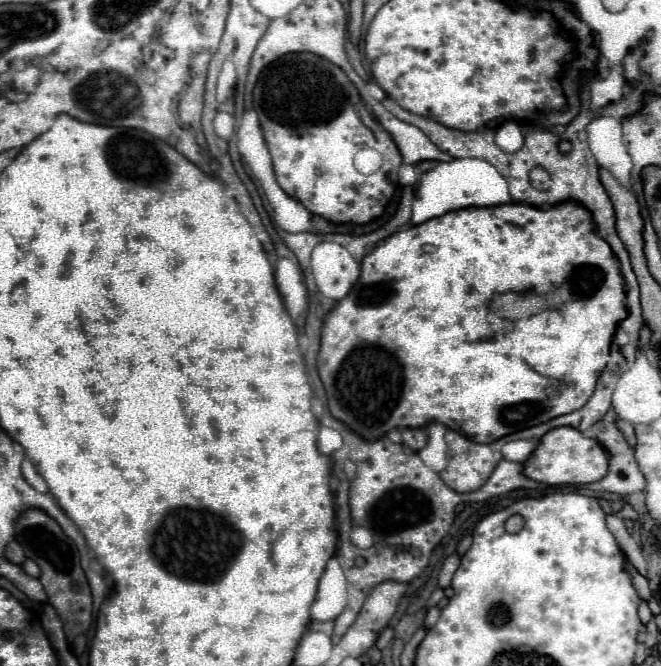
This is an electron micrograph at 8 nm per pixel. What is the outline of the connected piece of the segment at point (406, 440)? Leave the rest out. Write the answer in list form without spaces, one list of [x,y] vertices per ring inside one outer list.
[[[402,429],[400,433],[402,433],[402,443],[412,451],[420,451],[428,441],[426,429]]]

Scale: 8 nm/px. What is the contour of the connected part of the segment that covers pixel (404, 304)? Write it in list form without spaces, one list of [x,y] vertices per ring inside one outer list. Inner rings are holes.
[[[562,201],[546,209],[532,207],[526,203],[506,203],[496,207],[468,207],[468,209],[448,211],[442,217],[430,219],[420,225],[412,225],[408,229],[390,235],[384,241],[384,245],[368,253],[362,259],[362,273],[354,289],[328,313],[328,319],[322,325],[320,351],[316,359],[318,375],[328,397],[328,409],[334,419],[342,421],[364,441],[376,441],[384,433],[396,427],[426,427],[428,423],[436,421],[468,437],[484,437],[484,439],[472,439],[474,443],[492,443],[504,435],[540,425],[558,415],[572,413],[590,399],[594,385],[608,363],[614,331],[628,317],[624,299],[626,299],[624,277],[620,273],[618,259],[612,247],[596,233],[596,223],[592,213],[578,201]],[[548,385],[580,385],[580,387],[548,387]]]

